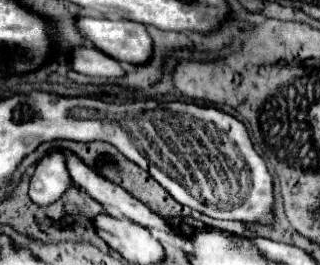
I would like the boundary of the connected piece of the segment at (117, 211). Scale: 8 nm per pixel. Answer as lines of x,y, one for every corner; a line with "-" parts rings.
64,151
64,153
66,153
66,157
68,157
68,169
70,169
70,175
72,175
72,179
76,181
76,185
78,185
80,189
84,189
92,199
96,199
96,201
104,207
104,211
106,211
108,215
126,217
126,219
130,219
130,221
134,221
134,223
138,223
138,225
142,225
142,227
158,229
158,231
164,231
164,233
168,233
168,235
178,235
178,237
184,237
184,239
192,239
192,237
196,235
196,229
194,229
194,227
184,225
184,223
172,225
172,223
166,221
164,217
154,215
142,201
134,199
128,191
122,191
122,187
118,187
118,185
114,185
114,183
102,179
100,175
94,175
94,171
90,171
88,167
82,167
82,163
78,163
78,157
74,157
70,151

